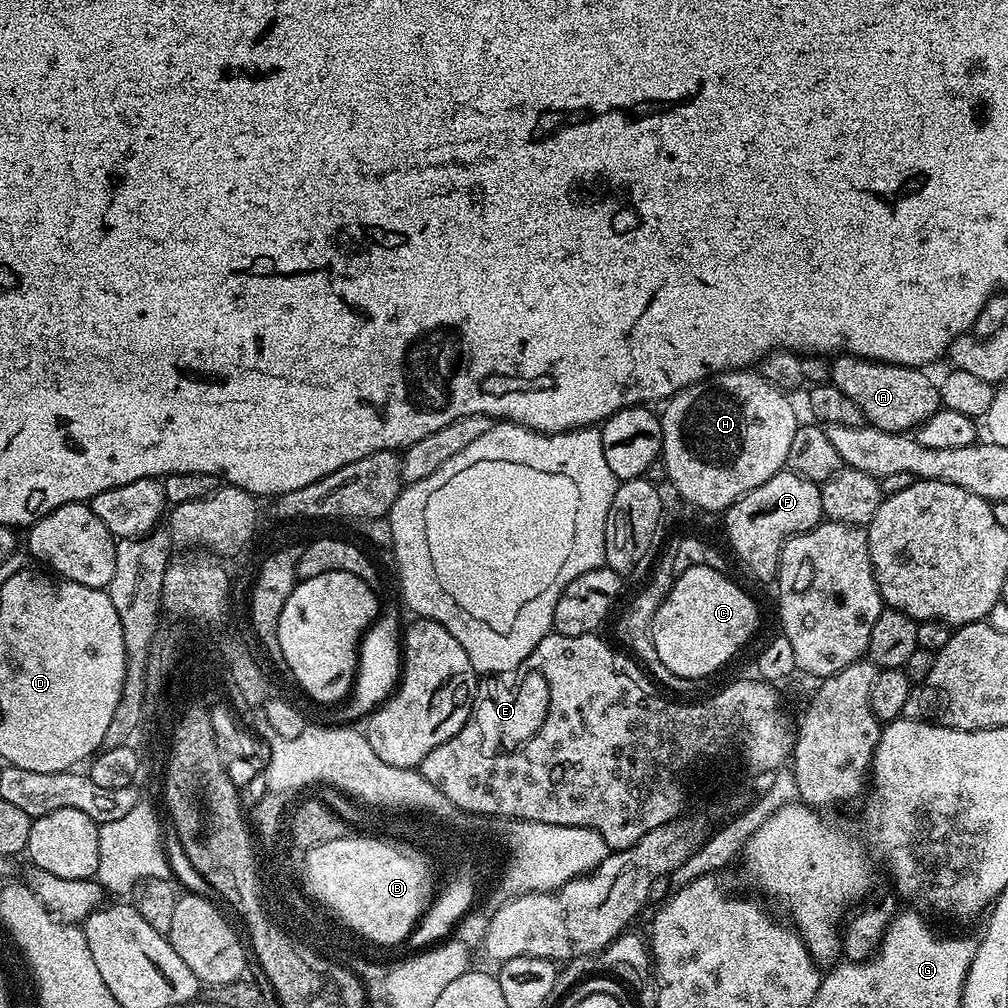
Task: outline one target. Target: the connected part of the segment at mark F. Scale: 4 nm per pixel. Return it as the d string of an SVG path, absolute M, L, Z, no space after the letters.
M785 470L774 478L762 482L762 486L750 490L740 500L735 500L732 507L723 513L722 519L724 519L724 532L728 535L728 544L736 551L737 558L758 579L772 582L775 581L780 570L780 551L784 549L785 542L798 532L809 532L811 528L821 523L823 516L820 485Z

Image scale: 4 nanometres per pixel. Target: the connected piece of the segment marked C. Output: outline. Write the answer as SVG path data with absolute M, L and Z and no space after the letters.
M694 565L681 573L674 582L670 594L658 606L658 614L654 614L652 623L652 641L654 650L658 650L658 658L662 658L662 666L674 675L681 676L693 682L699 681L699 676L708 676L716 672L748 639L760 620L760 612L756 604L735 584L726 579L725 573L712 570L706 565Z

